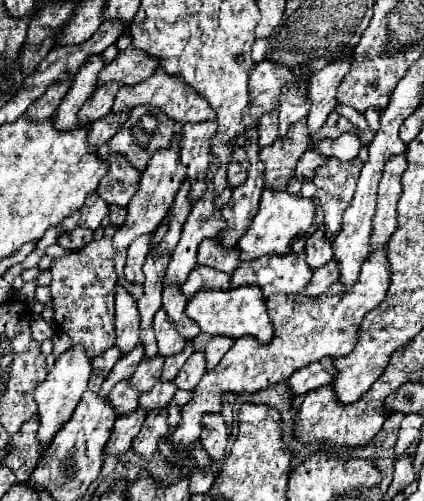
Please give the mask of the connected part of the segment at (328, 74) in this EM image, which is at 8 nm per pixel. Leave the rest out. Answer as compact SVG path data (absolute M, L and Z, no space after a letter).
M347 52L345 58L341 56L339 60L333 60L323 70L317 70L309 80L307 94L311 98L311 110L307 120L309 120L311 136L315 134L315 130L319 130L325 124L329 112L337 106L337 98L335 98L337 86L351 68L351 54L353 52Z

